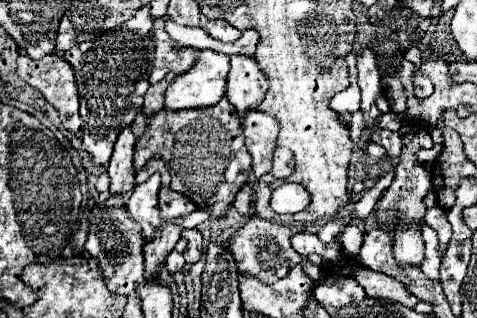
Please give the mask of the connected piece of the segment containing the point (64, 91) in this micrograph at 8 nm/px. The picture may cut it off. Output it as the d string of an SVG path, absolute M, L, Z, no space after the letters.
M21 54L19 60L17 60L17 74L33 88L41 90L41 94L45 96L45 100L59 112L59 118L61 118L61 124L77 134L81 130L81 120L79 120L79 98L77 98L77 84L75 84L75 78L73 78L73 68L65 62L63 56L57 56L57 54L49 54L41 60L31 60L29 56Z

